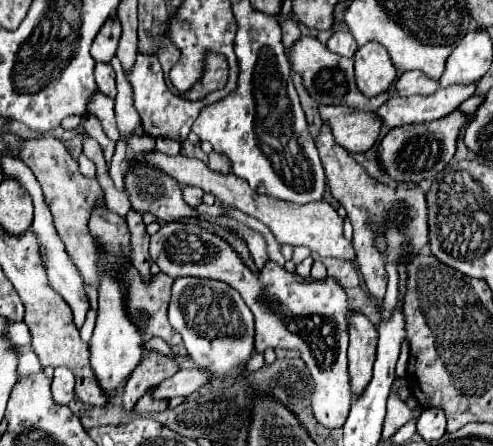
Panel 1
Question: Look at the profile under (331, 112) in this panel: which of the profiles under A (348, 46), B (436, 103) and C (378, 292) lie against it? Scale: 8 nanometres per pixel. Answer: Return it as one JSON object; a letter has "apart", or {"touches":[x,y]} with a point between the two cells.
{"A":"apart","B":{"touches":[380,117]},"C":{"touches":[334,138]}}

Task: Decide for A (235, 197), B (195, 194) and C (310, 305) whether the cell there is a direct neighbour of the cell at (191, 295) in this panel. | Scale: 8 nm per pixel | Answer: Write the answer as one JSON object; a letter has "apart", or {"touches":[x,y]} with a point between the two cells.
{"A":"apart","B":"apart","C":{"touches":[234,289]}}

